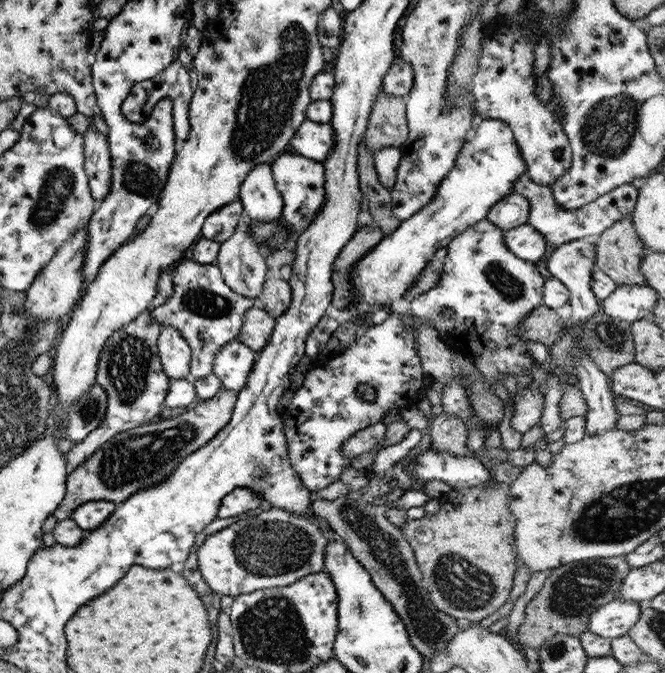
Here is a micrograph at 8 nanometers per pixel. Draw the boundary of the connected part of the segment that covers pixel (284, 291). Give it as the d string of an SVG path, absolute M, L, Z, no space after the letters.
M282 278L265 281L263 292L258 297L259 306L277 319L291 306L292 287Z

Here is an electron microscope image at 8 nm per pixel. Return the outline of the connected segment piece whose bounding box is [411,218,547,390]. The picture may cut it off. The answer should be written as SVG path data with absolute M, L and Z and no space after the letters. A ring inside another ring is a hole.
M487 218L463 231L446 249L448 254L443 263L442 277L434 288L411 301L411 314L414 318L427 321L430 327L437 330L446 346L472 361L479 380L484 382L489 390L497 382L504 387L511 387L513 383L521 380L521 377L526 376L525 373L530 373L535 366L539 367L528 349L528 341L518 335L518 328L532 310L544 305L542 288L547 279L540 274L534 263L523 261L508 250L504 232ZM448 309L451 310L451 316L445 318L443 310Z

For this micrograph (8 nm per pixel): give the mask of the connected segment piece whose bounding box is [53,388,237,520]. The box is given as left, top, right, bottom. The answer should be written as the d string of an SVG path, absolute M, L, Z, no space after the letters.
M222 388L216 396L186 411L183 416L166 420L155 419L138 428L125 430L102 445L67 476L66 496L55 511L57 520L71 519L72 514L85 502L106 500L117 505L138 490L156 486L170 476L178 463L192 452L200 450L218 431L231 421L237 399L234 390Z

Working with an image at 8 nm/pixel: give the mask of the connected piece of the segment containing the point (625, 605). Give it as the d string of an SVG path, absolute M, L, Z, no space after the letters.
M616 598L588 618L588 631L610 640L620 638L638 622L645 603Z

